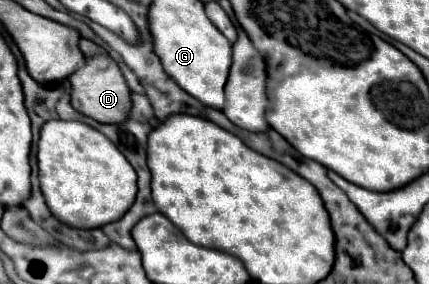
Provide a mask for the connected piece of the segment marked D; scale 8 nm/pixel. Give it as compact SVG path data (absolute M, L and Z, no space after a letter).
M81 39L79 47L85 55L85 65L69 77L73 87L71 105L99 123L123 123L131 111L131 89L127 87L119 65L105 53L105 49L101 49L89 39Z

